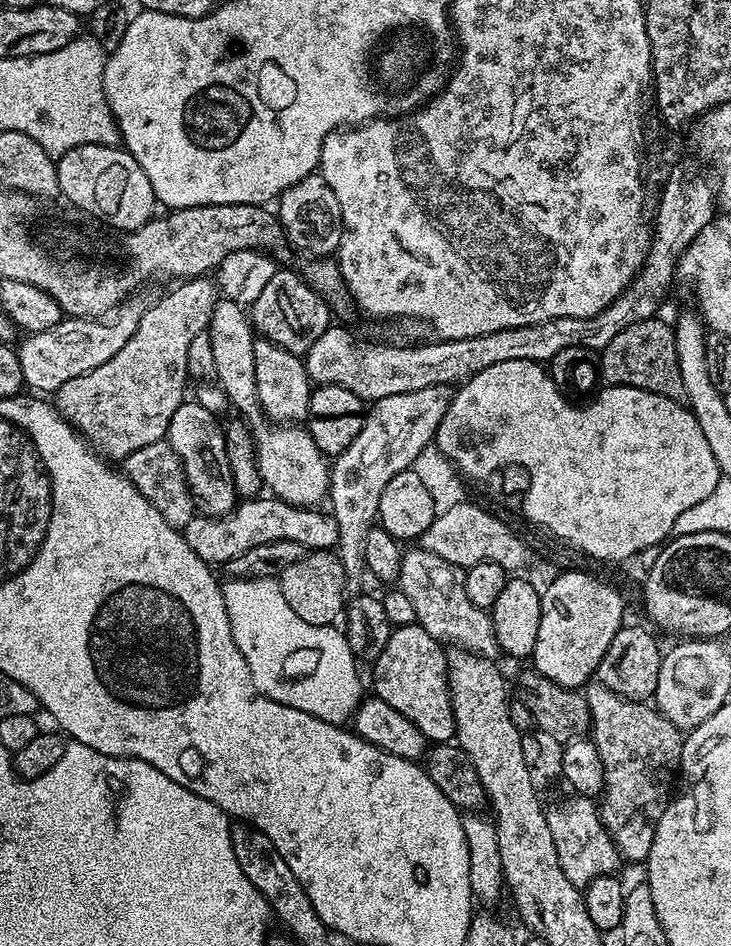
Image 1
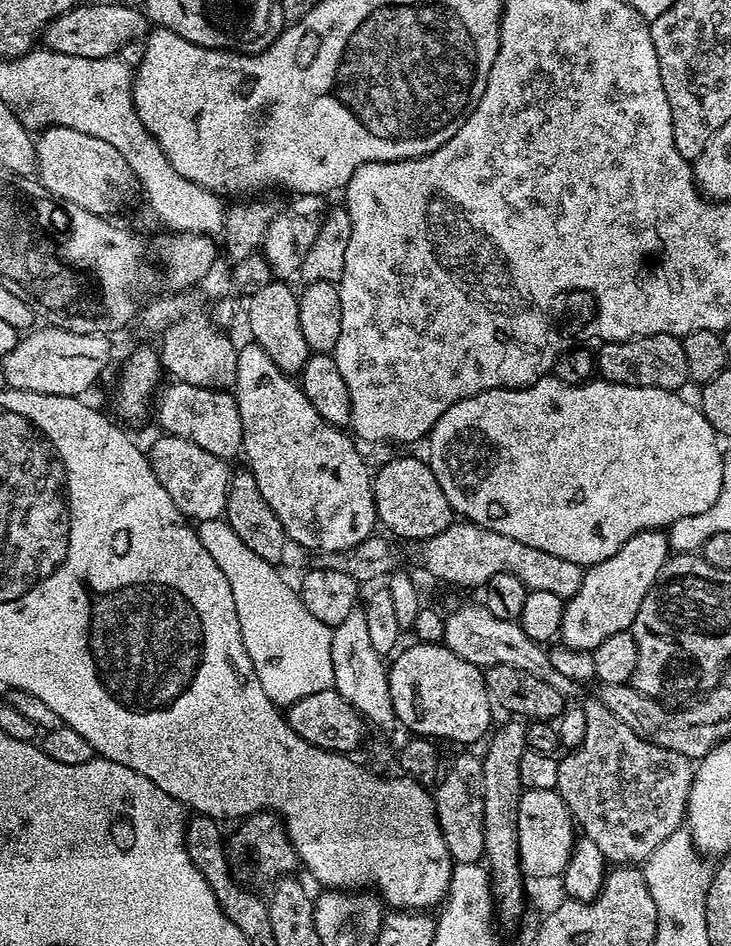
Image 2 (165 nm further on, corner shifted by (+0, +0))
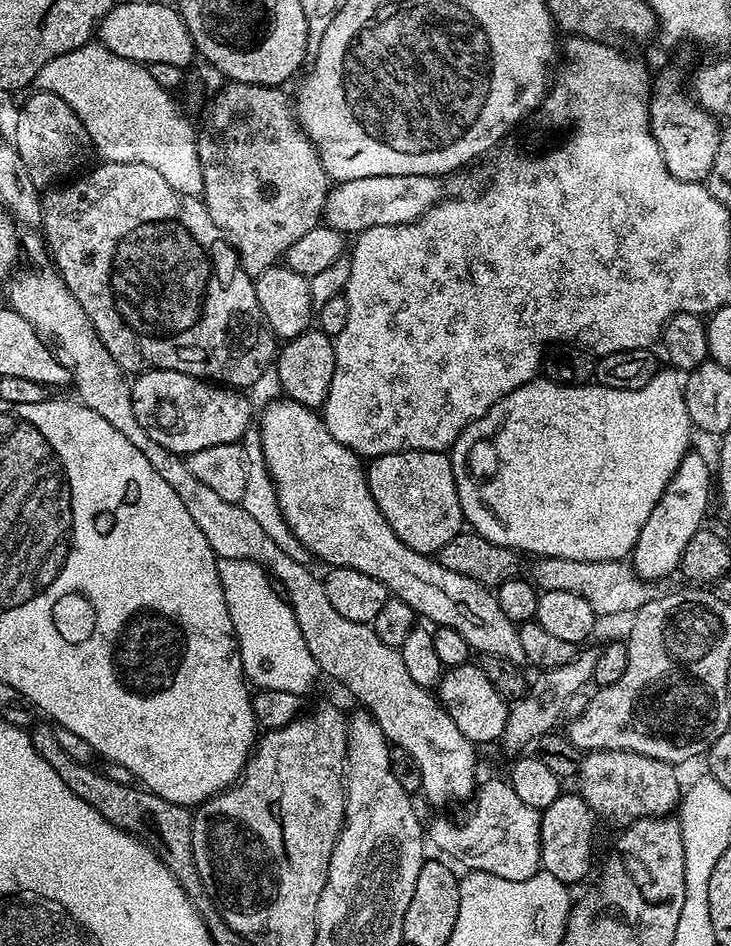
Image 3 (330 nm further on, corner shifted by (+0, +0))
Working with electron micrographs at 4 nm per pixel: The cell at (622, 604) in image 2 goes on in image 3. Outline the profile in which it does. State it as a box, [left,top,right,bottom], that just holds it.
[630,450,714,581]

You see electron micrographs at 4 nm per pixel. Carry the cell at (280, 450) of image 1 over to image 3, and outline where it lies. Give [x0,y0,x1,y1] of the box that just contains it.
[258,398,527,666]

